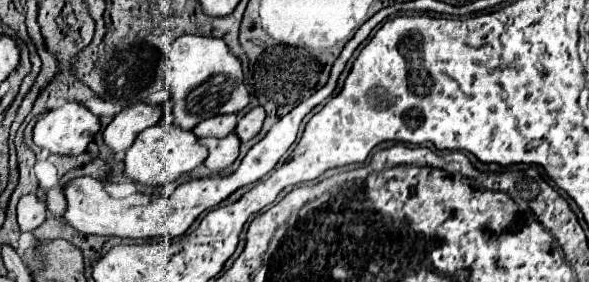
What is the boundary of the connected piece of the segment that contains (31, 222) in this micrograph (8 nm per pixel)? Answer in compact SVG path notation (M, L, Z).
M28 194L18 200L16 216L18 216L20 232L32 232L46 220L46 206L34 194Z

